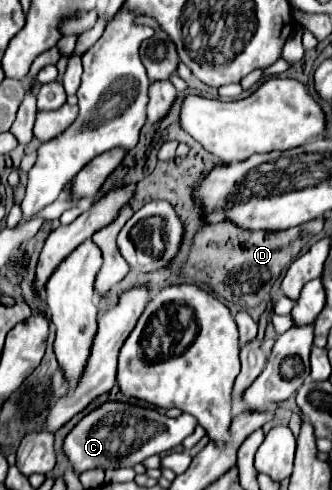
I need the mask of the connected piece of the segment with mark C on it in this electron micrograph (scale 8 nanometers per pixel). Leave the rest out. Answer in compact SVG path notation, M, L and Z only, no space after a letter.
M107 402L101 408L87 414L65 438L65 454L77 474L89 468L121 468L135 466L153 454L163 454L173 446L179 446L189 434L193 434L197 422L191 414L179 418L167 418L153 408L141 408L131 404Z

